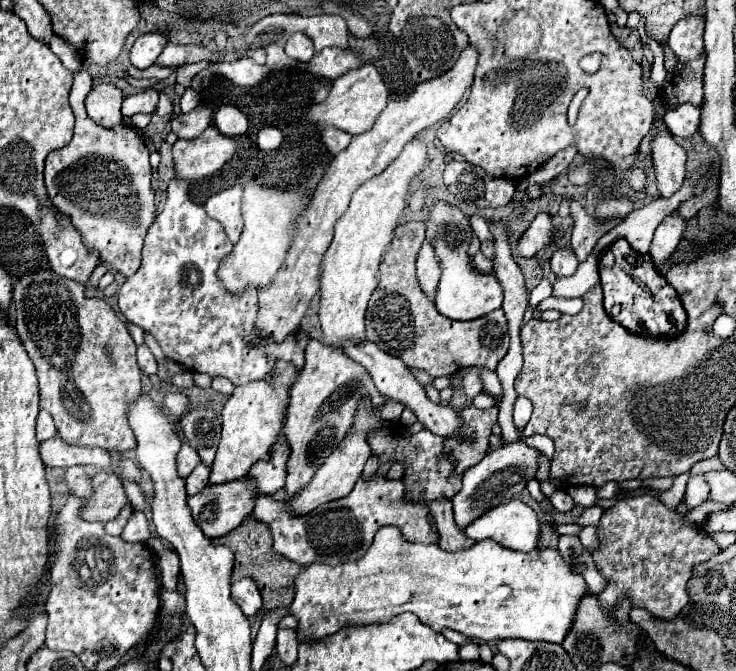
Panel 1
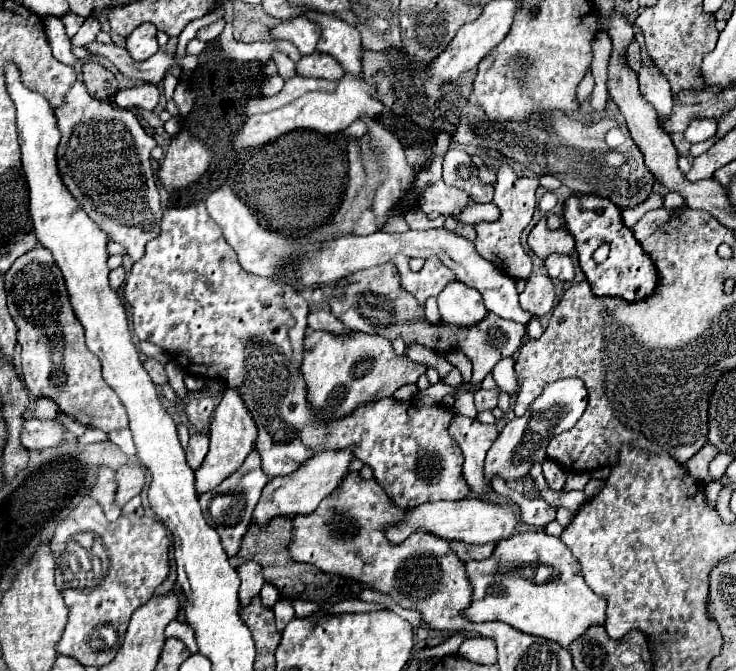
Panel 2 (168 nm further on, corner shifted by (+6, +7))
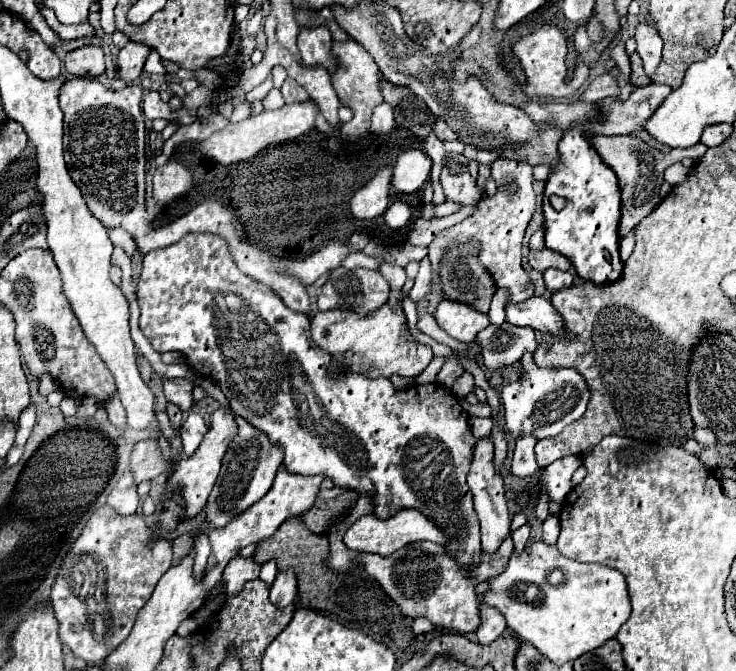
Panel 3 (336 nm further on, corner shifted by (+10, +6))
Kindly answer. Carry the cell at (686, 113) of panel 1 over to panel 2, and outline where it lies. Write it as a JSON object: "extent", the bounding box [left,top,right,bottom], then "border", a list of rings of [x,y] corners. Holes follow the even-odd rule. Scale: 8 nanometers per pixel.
{"extent":[684,118,716,142],"border":[[[698,118],[698,120],[692,120],[690,126],[686,128],[684,136],[688,142],[706,142],[708,138],[712,138],[716,134],[716,120],[714,118]]]}

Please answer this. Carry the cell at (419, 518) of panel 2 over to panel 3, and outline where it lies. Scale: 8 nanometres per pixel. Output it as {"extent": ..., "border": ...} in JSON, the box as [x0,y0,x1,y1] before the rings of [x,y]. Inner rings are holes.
{"extent":[344,509,448,555],"border":[[[402,509],[388,519],[378,519],[376,515],[364,515],[344,535],[344,543],[350,549],[378,553],[378,555],[390,555],[398,551],[400,547],[414,543],[414,541],[434,541],[438,545],[448,545],[448,539],[444,537],[442,529],[434,525],[434,521],[424,517],[424,513],[420,513],[418,509]]]}

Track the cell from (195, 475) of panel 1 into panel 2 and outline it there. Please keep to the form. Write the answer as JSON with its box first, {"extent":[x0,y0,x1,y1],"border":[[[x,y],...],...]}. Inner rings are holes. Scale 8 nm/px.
{"extent":[186,432,208,468],"border":[[[196,432],[190,436],[190,442],[188,442],[188,448],[186,448],[186,458],[188,458],[188,464],[190,468],[198,468],[204,460],[208,452],[208,436],[202,434],[202,432]]]}

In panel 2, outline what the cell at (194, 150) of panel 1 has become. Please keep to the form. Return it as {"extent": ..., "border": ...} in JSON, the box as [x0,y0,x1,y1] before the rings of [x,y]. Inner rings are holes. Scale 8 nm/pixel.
{"extent":[158,132,210,190],"border":[[[180,132],[172,138],[166,158],[162,160],[158,180],[168,190],[180,190],[196,182],[210,164],[210,150],[188,132]]]}

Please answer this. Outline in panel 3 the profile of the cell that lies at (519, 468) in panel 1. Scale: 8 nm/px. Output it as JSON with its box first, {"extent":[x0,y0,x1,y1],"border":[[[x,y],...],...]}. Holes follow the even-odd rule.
{"extent":[502,353,590,439],"border":[[[524,353],[520,363],[526,369],[522,381],[514,381],[502,389],[506,429],[514,439],[532,435],[536,439],[556,437],[566,425],[580,419],[586,411],[590,389],[584,377],[574,369],[540,369],[532,361],[532,353]]]}

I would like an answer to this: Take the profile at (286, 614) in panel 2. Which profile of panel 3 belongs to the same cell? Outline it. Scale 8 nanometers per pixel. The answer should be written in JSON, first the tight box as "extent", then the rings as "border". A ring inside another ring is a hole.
{"extent":[270,571,296,607],"border":[[[284,571],[276,575],[274,585],[270,587],[270,601],[276,607],[292,605],[296,599],[296,577],[292,571]]]}

